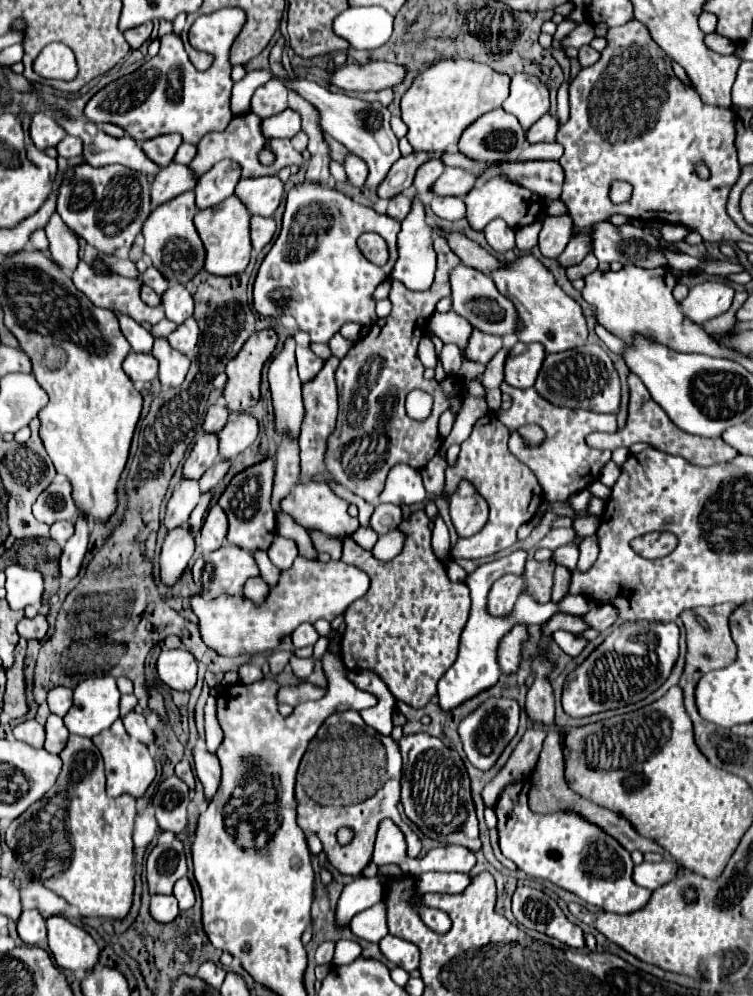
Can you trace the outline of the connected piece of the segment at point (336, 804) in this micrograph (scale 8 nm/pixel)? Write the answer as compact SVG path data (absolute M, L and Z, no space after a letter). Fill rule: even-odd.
M344 711L344 713L330 715L328 721L322 725L314 743L308 745L308 751L304 753L296 775L296 803L298 803L296 821L304 831L314 831L320 837L324 853L338 873L352 875L352 877L362 873L362 869L370 863L376 829L380 819L384 817L390 817L400 827L407 843L408 855L418 857L420 839L411 827L400 819L396 807L400 801L400 775L402 775L402 757L398 751L398 743L392 737L384 737L376 733L372 727L368 727L358 711ZM340 827L350 827L354 831L352 841L346 845L340 845L336 837Z

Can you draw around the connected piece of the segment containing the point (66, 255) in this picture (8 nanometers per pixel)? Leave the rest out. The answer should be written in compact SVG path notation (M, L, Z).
M55 212L48 225L45 227L45 232L50 241L50 257L68 273L72 275L76 265L80 261L79 244L70 228L62 221L61 217Z

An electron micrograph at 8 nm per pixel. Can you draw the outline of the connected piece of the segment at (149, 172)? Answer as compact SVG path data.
M56 117L56 121L66 129L68 135L82 139L82 157L88 165L104 167L108 163L120 163L132 171L144 173L150 179L160 171L160 167L142 153L142 149L136 145L132 137L114 139L106 135L102 129L98 129L94 123L82 119Z

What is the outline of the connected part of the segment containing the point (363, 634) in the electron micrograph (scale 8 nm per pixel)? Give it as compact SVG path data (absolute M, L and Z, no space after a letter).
M416 511L410 521L404 521L400 529L406 533L406 543L400 555L396 555L392 561L380 561L372 555L372 551L362 549L356 545L350 537L344 539L342 549L342 561L356 565L370 577L370 589L364 597L354 601L344 611L344 635L340 641L340 653L346 667L370 667L374 669L388 685L392 695L414 707L422 709L426 707L432 697L436 697L436 683L438 679L454 665L458 657L458 645L460 645L460 633L468 621L470 615L470 591L464 583L454 583L446 575L446 567L440 559L436 559L432 545L430 545L430 519L424 511Z

